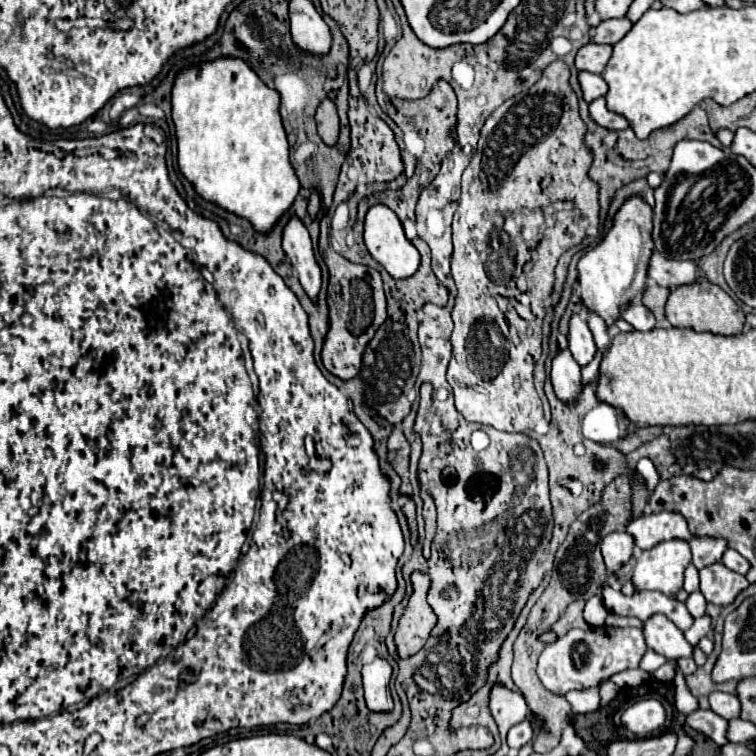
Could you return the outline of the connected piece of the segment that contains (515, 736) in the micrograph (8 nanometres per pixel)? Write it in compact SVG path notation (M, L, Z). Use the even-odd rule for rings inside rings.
M523 720L523 722L515 724L515 726L509 730L509 734L507 734L507 744L509 744L509 748L519 750L523 744L531 742L531 738L533 738L533 728L531 728L531 724L529 724L527 720Z

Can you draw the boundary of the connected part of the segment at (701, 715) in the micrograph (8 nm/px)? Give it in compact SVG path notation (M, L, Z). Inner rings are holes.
M695 710L691 714L685 716L685 724L691 726L697 732L703 732L705 736L709 736L717 746L725 744L725 732L727 732L727 720L717 716L713 710ZM723 730L723 732L721 732Z

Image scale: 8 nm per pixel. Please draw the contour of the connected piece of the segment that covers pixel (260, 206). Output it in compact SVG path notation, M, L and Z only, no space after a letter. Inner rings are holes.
M217 58L183 68L171 90L171 104L179 146L177 160L183 176L205 200L247 218L255 230L269 232L299 192L299 180L289 162L289 144L279 116L277 90L267 88L241 58Z

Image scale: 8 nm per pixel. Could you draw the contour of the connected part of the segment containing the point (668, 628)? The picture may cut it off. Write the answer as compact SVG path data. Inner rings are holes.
M653 614L643 622L645 644L667 660L677 660L681 656L691 656L693 648L685 640L683 632L663 614Z

